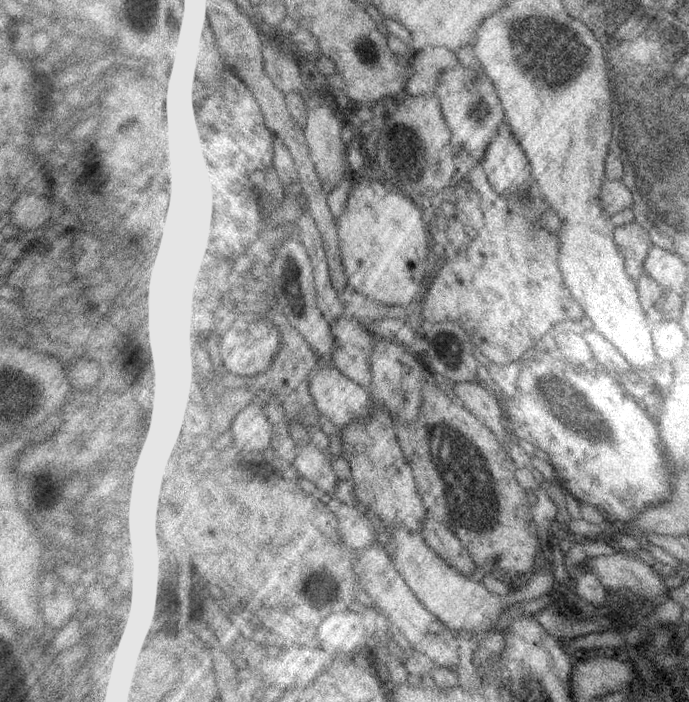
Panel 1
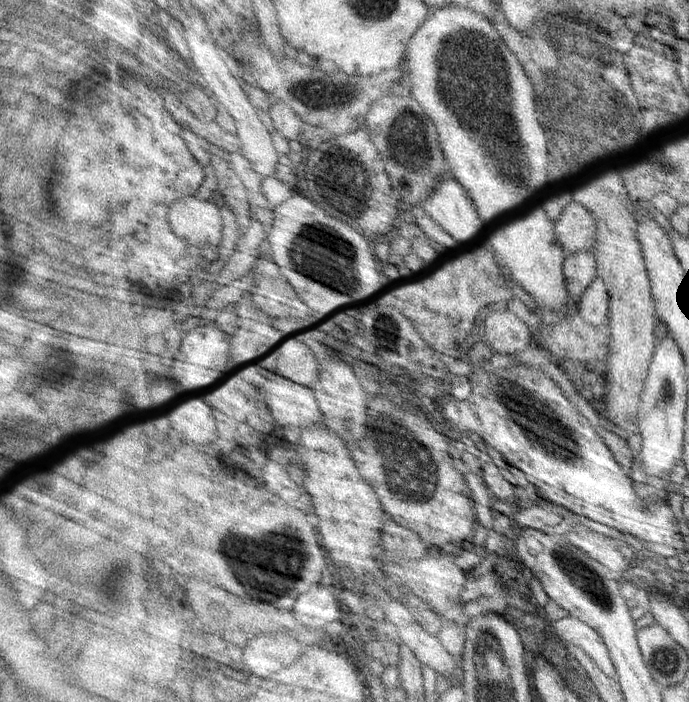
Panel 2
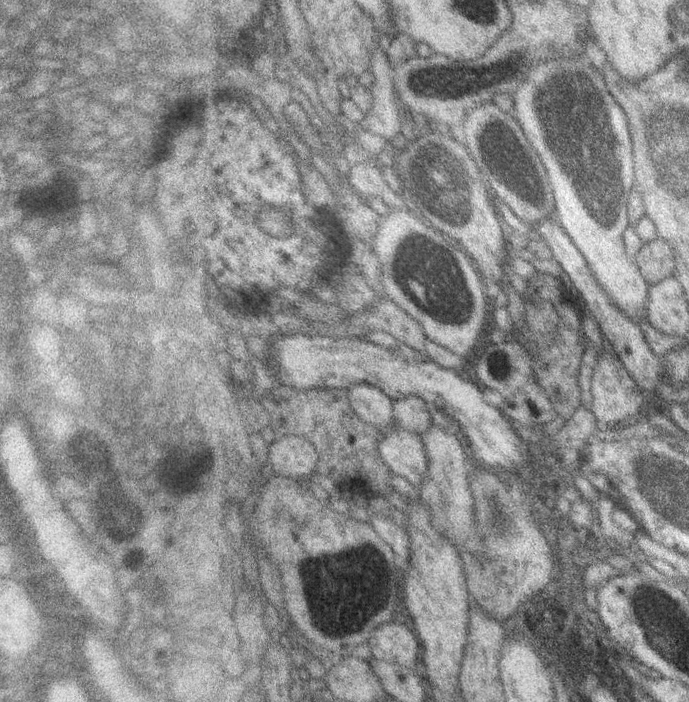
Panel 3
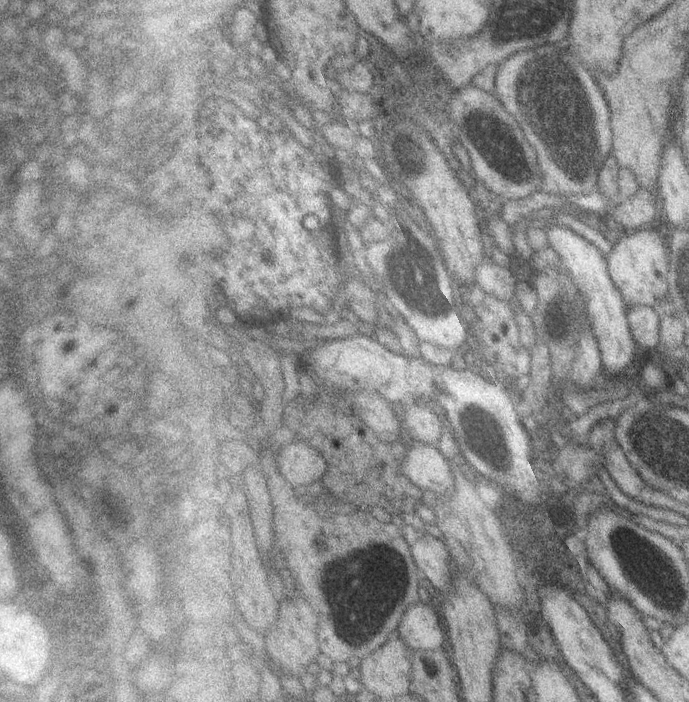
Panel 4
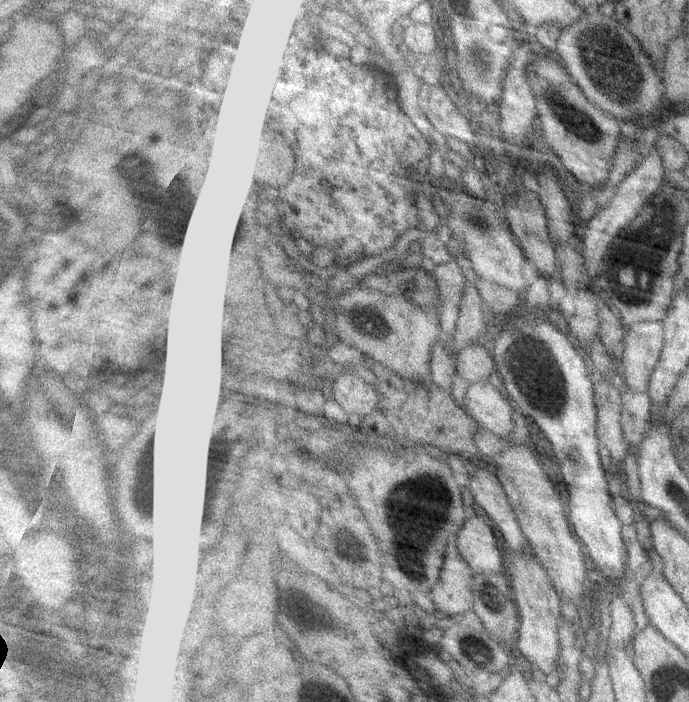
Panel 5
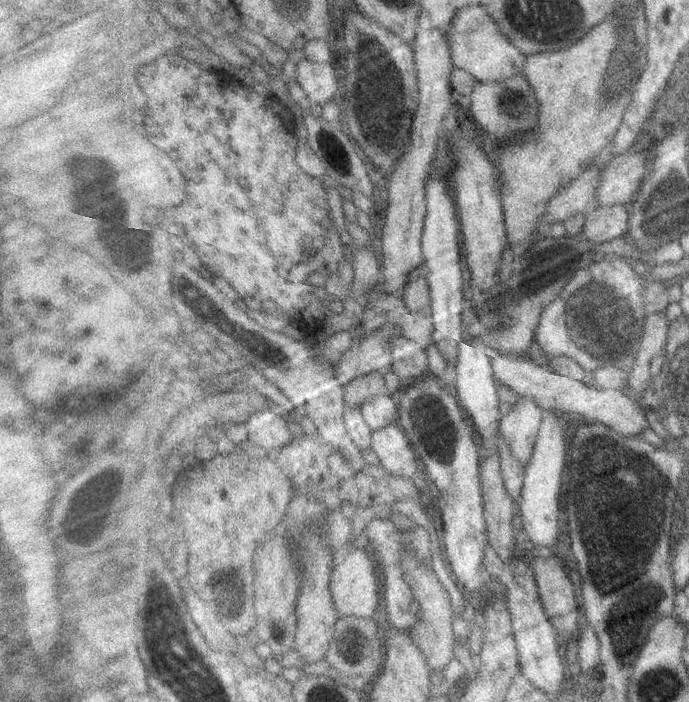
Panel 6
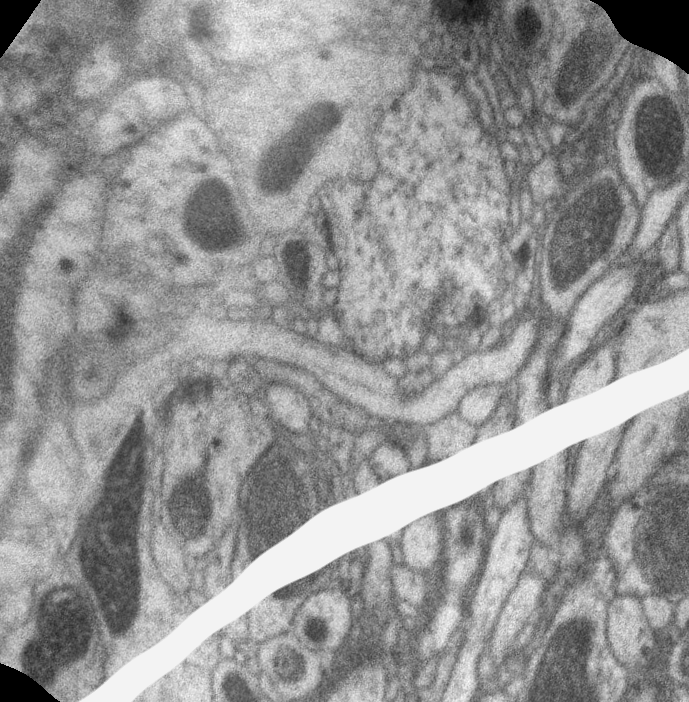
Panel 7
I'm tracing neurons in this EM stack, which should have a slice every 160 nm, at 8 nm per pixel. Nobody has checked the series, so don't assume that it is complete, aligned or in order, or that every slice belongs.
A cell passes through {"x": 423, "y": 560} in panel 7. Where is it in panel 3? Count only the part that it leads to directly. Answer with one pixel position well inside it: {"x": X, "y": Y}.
{"x": 404, "y": 451}

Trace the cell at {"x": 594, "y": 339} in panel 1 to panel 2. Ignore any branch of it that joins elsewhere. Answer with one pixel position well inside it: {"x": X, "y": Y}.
{"x": 571, "y": 337}

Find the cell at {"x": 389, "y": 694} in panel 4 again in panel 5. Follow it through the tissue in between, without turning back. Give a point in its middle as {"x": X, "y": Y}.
{"x": 456, "y": 595}

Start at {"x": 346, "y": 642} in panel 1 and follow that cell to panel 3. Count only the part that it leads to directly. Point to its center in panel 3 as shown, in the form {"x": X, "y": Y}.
{"x": 396, "y": 643}

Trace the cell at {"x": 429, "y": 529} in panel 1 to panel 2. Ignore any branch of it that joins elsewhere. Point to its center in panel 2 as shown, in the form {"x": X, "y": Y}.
{"x": 401, "y": 543}

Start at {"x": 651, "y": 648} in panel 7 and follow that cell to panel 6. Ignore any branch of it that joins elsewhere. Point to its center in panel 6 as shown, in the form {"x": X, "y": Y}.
{"x": 554, "y": 389}

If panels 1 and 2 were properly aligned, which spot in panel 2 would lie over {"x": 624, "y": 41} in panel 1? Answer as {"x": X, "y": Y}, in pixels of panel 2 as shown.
{"x": 539, "y": 42}

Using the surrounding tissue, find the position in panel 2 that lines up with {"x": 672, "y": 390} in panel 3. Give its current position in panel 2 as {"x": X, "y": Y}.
{"x": 562, "y": 325}

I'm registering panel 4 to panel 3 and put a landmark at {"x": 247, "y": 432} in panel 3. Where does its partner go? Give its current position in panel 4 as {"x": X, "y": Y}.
{"x": 240, "y": 437}

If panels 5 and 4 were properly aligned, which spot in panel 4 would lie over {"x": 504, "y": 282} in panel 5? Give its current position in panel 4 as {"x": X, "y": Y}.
{"x": 454, "y": 351}

